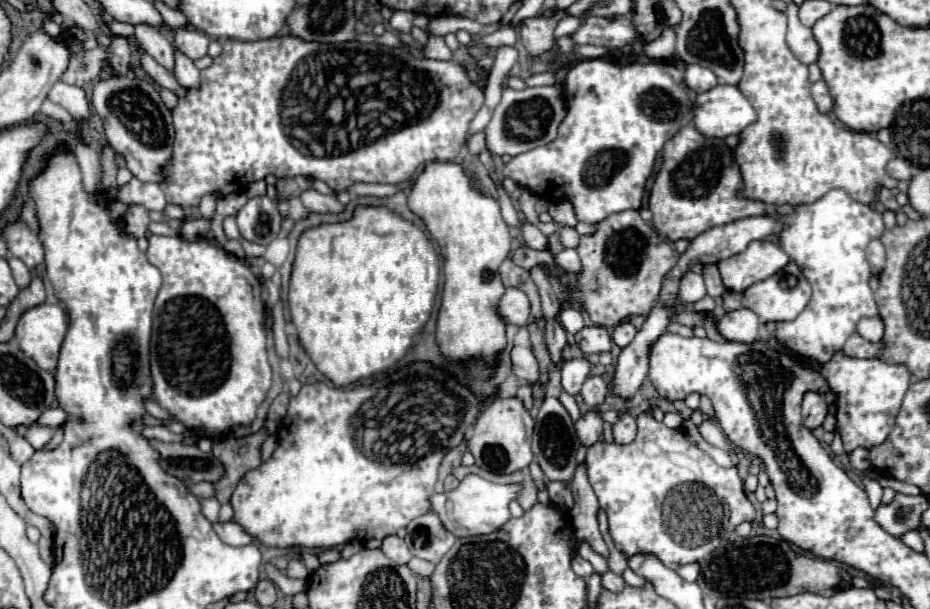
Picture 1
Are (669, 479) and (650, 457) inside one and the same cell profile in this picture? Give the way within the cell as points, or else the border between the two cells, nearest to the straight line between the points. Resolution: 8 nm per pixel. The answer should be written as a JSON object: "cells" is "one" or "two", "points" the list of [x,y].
{"cells":"one","points":[[661,469]]}

